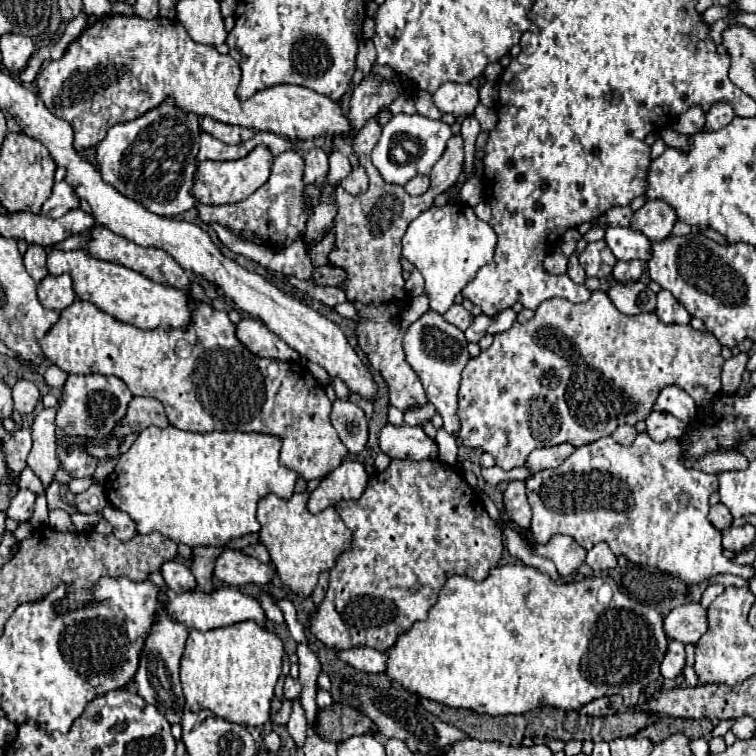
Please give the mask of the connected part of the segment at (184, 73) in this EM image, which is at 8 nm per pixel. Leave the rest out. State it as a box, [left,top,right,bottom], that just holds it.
[36,15,352,151]

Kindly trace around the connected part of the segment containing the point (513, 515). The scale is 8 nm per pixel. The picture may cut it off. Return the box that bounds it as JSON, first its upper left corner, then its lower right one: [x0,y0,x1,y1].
[504,481,532,525]

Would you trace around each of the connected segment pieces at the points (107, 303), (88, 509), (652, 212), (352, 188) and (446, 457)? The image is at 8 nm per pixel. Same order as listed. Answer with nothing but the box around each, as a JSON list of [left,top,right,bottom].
[[46,247,190,329],[74,485,106,513],[630,201,676,241],[340,167,368,193],[436,428,458,466]]

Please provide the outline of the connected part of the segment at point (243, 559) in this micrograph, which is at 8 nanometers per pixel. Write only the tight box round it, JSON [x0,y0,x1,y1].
[214,549,274,585]

